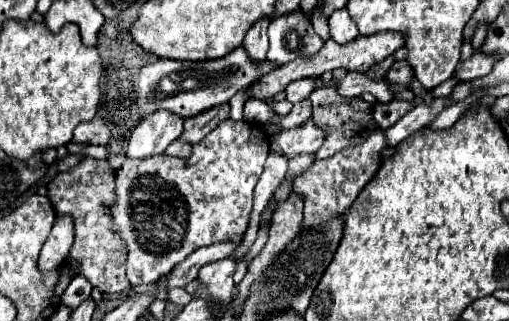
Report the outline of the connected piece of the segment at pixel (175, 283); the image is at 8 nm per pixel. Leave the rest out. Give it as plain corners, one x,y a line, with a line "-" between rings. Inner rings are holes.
218,243
218,245
210,245
210,247
202,247
202,249
194,251
192,255
188,255
182,263
178,263
178,265
164,277
164,285
166,285
168,289
188,285
192,279
196,279
198,271
200,271
206,263
218,261
218,259
226,259
236,247
238,247
238,243

